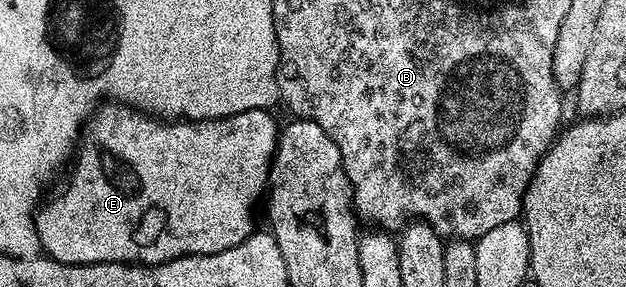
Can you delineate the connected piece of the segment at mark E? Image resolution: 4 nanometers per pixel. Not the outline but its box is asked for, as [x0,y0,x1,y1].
[35,101,278,265]

